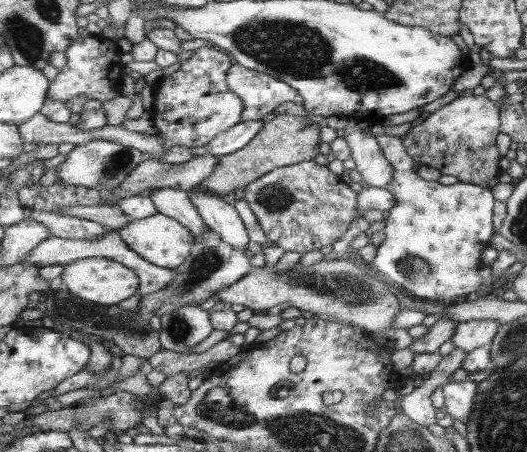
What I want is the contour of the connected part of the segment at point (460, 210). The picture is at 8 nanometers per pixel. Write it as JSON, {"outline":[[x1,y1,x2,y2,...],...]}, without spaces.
{"outline":[[381,120,373,121,373,125,370,127,371,133,376,139,380,142,380,145,384,148,384,157,388,158,388,161,392,162,394,169,396,169,396,178,392,180,392,184,388,184,387,189,394,194,396,201,395,207,392,210,389,210,389,216,385,221,385,239,377,248,377,254,374,257,370,265,376,270,380,271,381,276,389,280,392,284,398,284,399,291,408,296,409,304,416,302,424,302,424,300,433,301,439,300,440,303,444,304,453,304,454,302,459,302,461,300,468,299,468,294,474,294,480,286,482,286,482,280,478,276,478,269,482,268,483,265,480,262,482,260,482,252,486,248,490,248,490,238,494,236,494,192,490,188,484,188,482,185,476,184,467,184,466,182,458,181,452,186,444,186,440,182,428,182,424,181,420,176,418,176,417,171,414,170,414,165,417,163,415,160,408,154,406,146,404,146,402,138,398,136,388,136,384,132,384,123]]}

